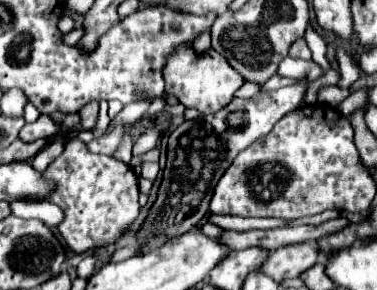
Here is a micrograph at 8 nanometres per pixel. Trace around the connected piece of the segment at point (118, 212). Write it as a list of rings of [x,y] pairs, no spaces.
[[[81,141],[67,143],[63,155],[57,157],[43,175],[53,183],[53,191],[43,197],[25,197],[25,201],[49,201],[63,209],[65,219],[57,225],[57,231],[73,255],[91,253],[117,243],[139,217],[139,183],[131,165],[107,155],[93,155]]]

